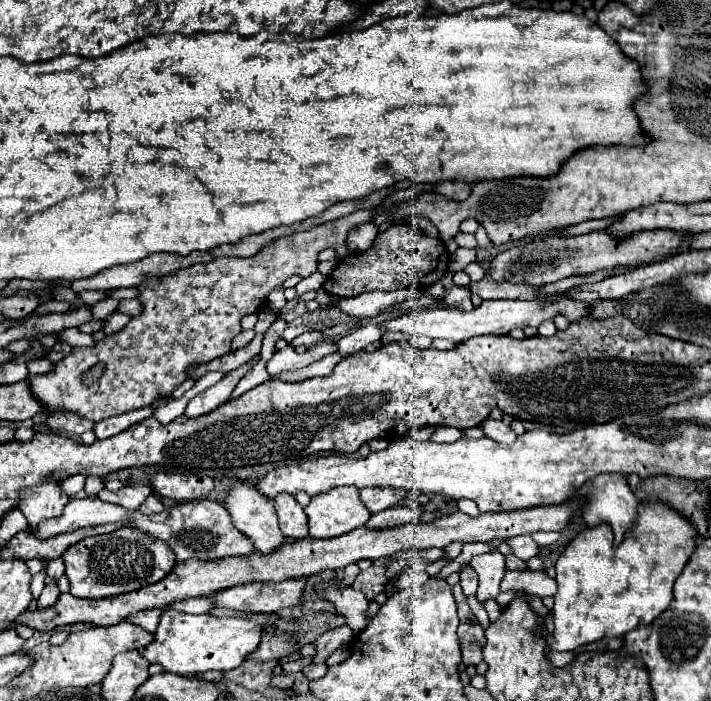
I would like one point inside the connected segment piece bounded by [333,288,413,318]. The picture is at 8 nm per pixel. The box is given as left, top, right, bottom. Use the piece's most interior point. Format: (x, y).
(367, 305)

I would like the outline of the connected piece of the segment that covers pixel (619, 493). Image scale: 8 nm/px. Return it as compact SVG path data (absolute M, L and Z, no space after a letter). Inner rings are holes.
M599 474L593 480L589 480L587 484L583 484L581 488L577 488L571 496L571 500L575 500L575 496L583 496L583 492L587 492L587 496L591 496L591 500L587 500L587 508L583 508L581 516L585 520L587 526L599 526L601 522L607 522L613 528L615 534L615 544L621 542L621 538L625 536L625 532L633 526L635 518L637 518L637 506L639 500L635 500L635 496L631 496L627 478L623 474Z

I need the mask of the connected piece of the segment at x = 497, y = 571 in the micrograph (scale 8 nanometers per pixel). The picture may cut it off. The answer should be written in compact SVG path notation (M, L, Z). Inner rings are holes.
M495 548L487 554L475 556L469 566L479 574L477 600L483 602L487 598L495 598L499 594L499 582L505 574L505 556Z

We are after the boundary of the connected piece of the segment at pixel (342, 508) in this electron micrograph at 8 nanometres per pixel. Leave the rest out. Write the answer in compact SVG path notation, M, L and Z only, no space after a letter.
M355 486L333 488L331 492L323 492L323 494L315 496L315 498L311 498L311 502L305 506L305 512L309 516L309 536L311 538L335 538L335 536L341 536L345 532L351 532L351 530L363 526L371 516L367 506L359 500L359 490Z

